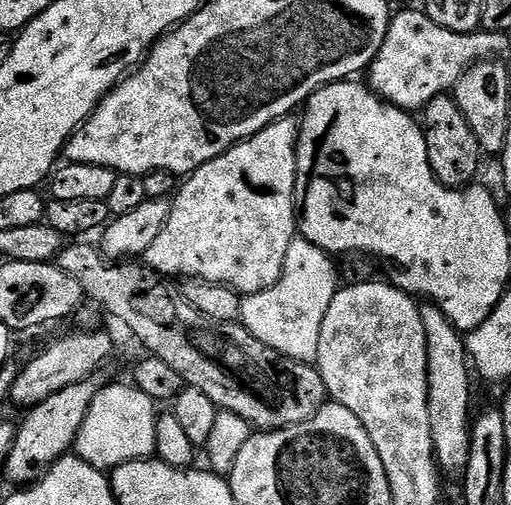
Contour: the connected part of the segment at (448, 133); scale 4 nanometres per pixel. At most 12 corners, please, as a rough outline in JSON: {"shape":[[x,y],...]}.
{"shape":[[450,93],[423,107],[436,180],[466,188],[481,151]]}

